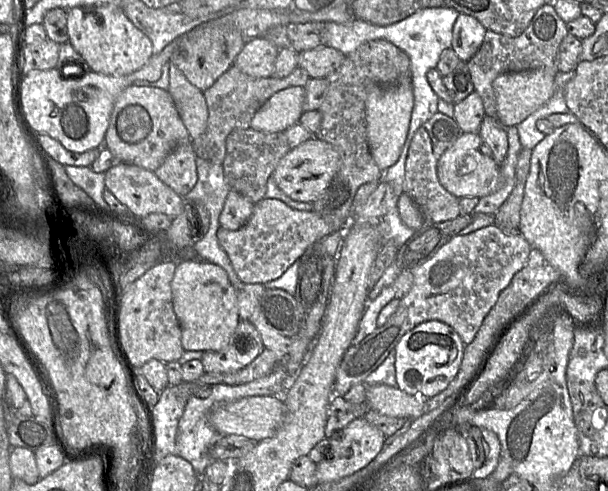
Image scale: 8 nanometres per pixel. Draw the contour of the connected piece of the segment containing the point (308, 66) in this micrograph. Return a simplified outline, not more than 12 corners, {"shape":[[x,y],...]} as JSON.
{"shape":[[321,45],[299,52],[298,67],[327,78],[343,64],[340,51]]}

